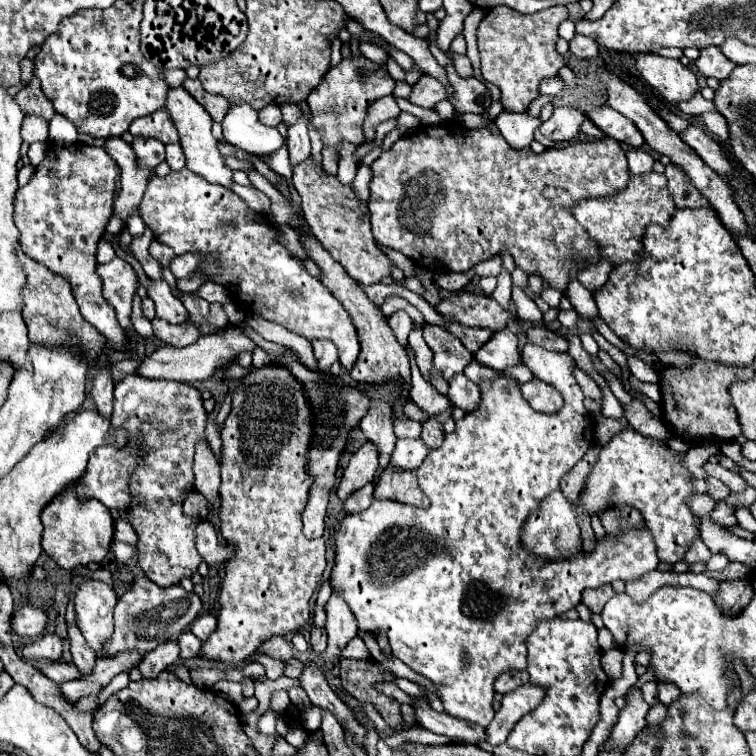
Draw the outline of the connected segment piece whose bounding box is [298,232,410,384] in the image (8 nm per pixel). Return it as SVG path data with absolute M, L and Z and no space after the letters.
M298 232L298 234L300 234L300 242L304 244L304 250L306 250L308 258L312 258L322 272L322 276L320 276L322 284L332 292L332 296L336 300L340 300L340 304L352 316L352 322L356 326L358 340L360 340L360 356L356 360L356 364L352 366L350 376L356 382L370 382L370 384L382 384L382 382L388 382L388 380L410 382L410 360L408 360L406 348L396 340L392 328L388 326L388 318L384 316L380 306L376 306L364 294L360 284L348 276L348 272L318 244L318 240L312 234L306 234L306 232Z

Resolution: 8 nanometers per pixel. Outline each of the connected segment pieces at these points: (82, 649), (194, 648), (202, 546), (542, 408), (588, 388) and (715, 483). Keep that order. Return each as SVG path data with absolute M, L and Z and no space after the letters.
M68 626L68 638L70 638L70 650L76 668L80 670L80 678L88 678L94 672L96 654L84 644L84 636L76 626Z
M184 632L178 636L178 640L180 640L180 658L182 660L190 660L190 658L200 656L202 642L198 636L194 636L192 632Z
M204 520L196 526L196 548L206 564L216 564L224 562L232 556L232 548L226 546L222 548L218 544L217 532L211 522Z
M532 378L530 382L520 386L524 400L536 410L536 412L556 412L562 406L562 396L560 392L556 392L556 388L552 388L550 384Z
M576 368L576 380L578 380L578 384L580 384L580 388L582 388L582 392L586 394L586 396L590 396L592 400L596 400L598 404L602 404L602 390L598 388L598 384L586 374L586 372L582 372L580 368Z
M706 476L706 484L708 484L708 496L712 496L712 500L722 500L724 496L730 494L730 488L724 486L718 478Z

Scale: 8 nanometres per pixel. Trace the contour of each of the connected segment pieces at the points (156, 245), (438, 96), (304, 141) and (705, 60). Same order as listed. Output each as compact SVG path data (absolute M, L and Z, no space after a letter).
M153 240L149 247L152 257L162 264L163 267L169 268L171 260L176 256L172 248Z
M422 74L418 84L412 86L412 96L408 100L422 108L434 108L444 98L446 98L446 86L440 84L440 80L436 80L434 76Z
M300 116L296 124L288 128L288 152L292 166L304 162L310 156L310 136L308 136L308 118Z
M708 46L700 50L700 58L696 60L696 68L700 70L702 76L706 78L716 78L716 80L724 80L736 64L732 64L732 60L728 60L718 46Z

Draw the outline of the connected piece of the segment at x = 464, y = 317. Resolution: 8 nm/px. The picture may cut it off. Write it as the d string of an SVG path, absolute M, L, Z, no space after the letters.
M462 290L460 294L452 294L450 298L444 298L436 310L440 314L452 314L456 322L464 326L478 326L478 328L490 328L494 332L506 328L508 320L518 318L516 316L516 304L510 300L510 306L504 310L492 296L484 294L472 294Z

